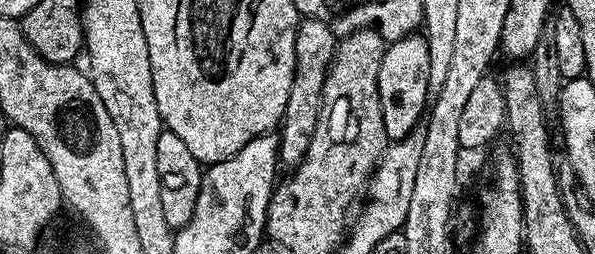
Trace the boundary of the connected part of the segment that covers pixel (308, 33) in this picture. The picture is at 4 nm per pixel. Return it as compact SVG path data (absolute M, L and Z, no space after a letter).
M307 18L301 19L296 28L296 69L294 82L290 86L290 98L286 98L286 110L278 125L280 142L279 163L295 169L302 162L306 150L310 146L310 138L314 138L314 126L318 126L320 107L322 106L322 90L326 82L328 68L332 64L332 56L336 53L338 37L332 33L326 22L318 22Z

